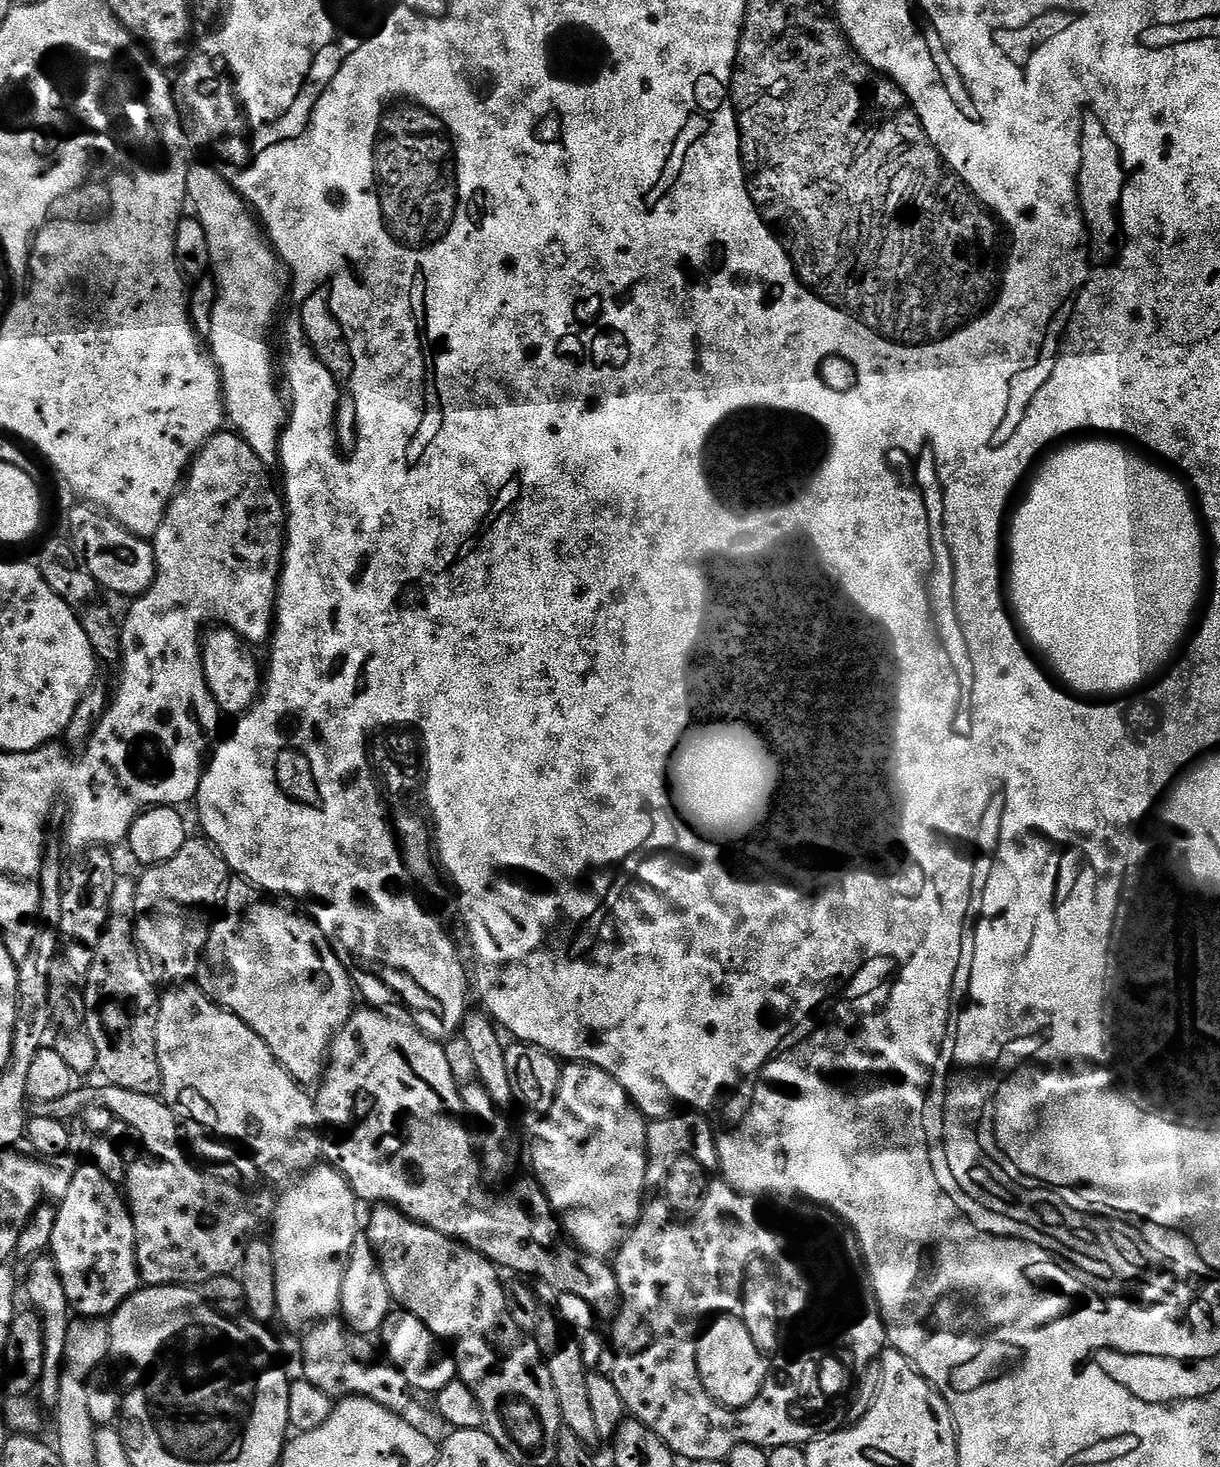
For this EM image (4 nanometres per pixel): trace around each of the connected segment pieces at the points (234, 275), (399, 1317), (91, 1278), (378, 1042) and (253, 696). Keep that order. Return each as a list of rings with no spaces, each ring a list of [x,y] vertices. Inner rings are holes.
[[[207,162],[189,163],[186,174],[187,203],[196,220],[202,222],[206,238],[210,245],[212,259],[211,275],[216,281],[218,298],[214,302],[214,315],[211,318],[210,334],[206,337],[209,353],[214,360],[223,386],[225,417],[229,425],[262,459],[264,465],[274,468],[279,465],[280,433],[288,421],[288,408],[279,392],[274,389],[278,366],[274,364],[272,332],[276,324],[276,315],[280,312],[280,303],[286,300],[286,272],[280,263],[276,249],[272,247],[264,234],[260,221],[253,209],[232,189],[211,164]]]
[[[394,1310],[380,1327],[378,1340],[388,1363],[393,1364],[403,1374],[409,1388],[417,1393],[441,1392],[443,1388],[450,1386],[452,1380],[457,1379],[456,1361],[445,1351],[435,1334],[426,1330],[426,1326],[422,1322],[418,1322],[418,1318],[414,1318],[414,1314],[403,1310]]]
[[[93,1164],[81,1165],[70,1182],[70,1190],[66,1190],[66,1198],[59,1201],[56,1208],[56,1221],[54,1222],[54,1234],[52,1235],[52,1246],[50,1255],[54,1263],[58,1266],[58,1278],[62,1278],[62,1286],[66,1289],[68,1304],[72,1307],[73,1313],[80,1318],[108,1318],[126,1302],[141,1287],[140,1271],[136,1265],[136,1235],[134,1234],[134,1222],[132,1221],[132,1211],[128,1209],[128,1201],[122,1195],[121,1189],[109,1182],[108,1178]]]
[[[360,1006],[352,1013],[352,1017],[342,1026],[342,1030],[332,1039],[332,1046],[328,1049],[328,1063],[325,1067],[323,1076],[318,1081],[320,1093],[315,1093],[316,1114],[319,1123],[322,1125],[322,1156],[331,1167],[338,1169],[343,1176],[348,1179],[348,1185],[354,1190],[357,1201],[364,1202],[369,1200],[372,1206],[391,1206],[396,1208],[403,1216],[410,1217],[414,1222],[425,1224],[427,1228],[438,1230],[444,1236],[450,1236],[467,1244],[476,1252],[481,1252],[489,1257],[497,1269],[505,1270],[509,1268],[512,1274],[523,1274],[525,1277],[537,1276],[535,1279],[542,1284],[549,1284],[555,1292],[574,1294],[583,1301],[588,1302],[592,1309],[596,1311],[597,1317],[601,1321],[608,1322],[615,1317],[620,1310],[620,1291],[618,1290],[618,1278],[616,1277],[615,1267],[607,1259],[586,1254],[576,1247],[571,1240],[562,1238],[562,1225],[560,1217],[550,1206],[546,1194],[540,1189],[540,1184],[535,1178],[528,1180],[517,1179],[516,1189],[509,1196],[500,1196],[495,1200],[490,1193],[484,1192],[481,1196],[476,1196],[476,1191],[482,1185],[482,1173],[477,1149],[472,1148],[472,1140],[466,1121],[463,1117],[464,1107],[460,1097],[461,1085],[456,1084],[456,1076],[452,1073],[452,1064],[448,1061],[448,1056],[444,1053],[445,1045],[439,1040],[431,1040],[425,1036],[415,1024],[405,1022],[403,1019],[391,1020],[391,1015],[377,1010],[371,1006]]]
[[[223,626],[213,627],[202,636],[204,654],[204,673],[210,686],[210,694],[214,694],[214,702],[225,717],[239,718],[249,712],[260,698],[262,691],[262,664],[256,661],[253,649],[247,640],[236,632]]]

